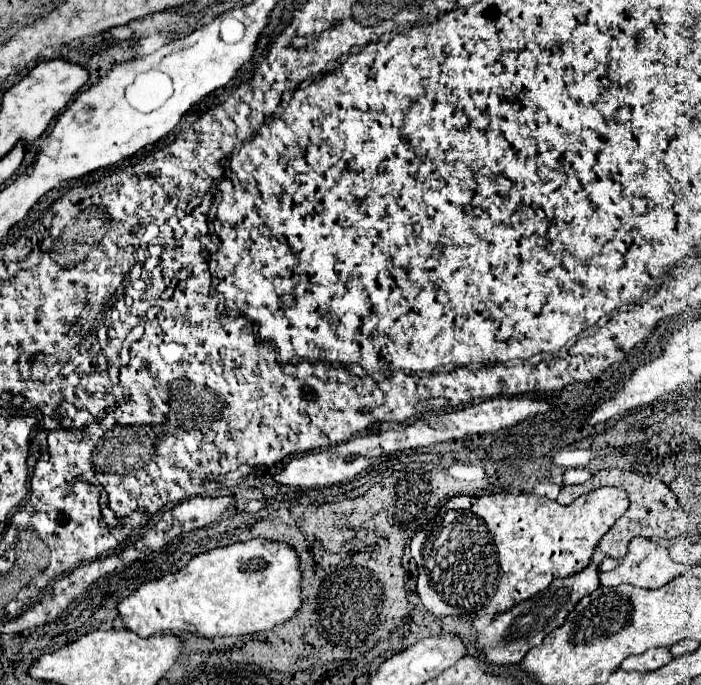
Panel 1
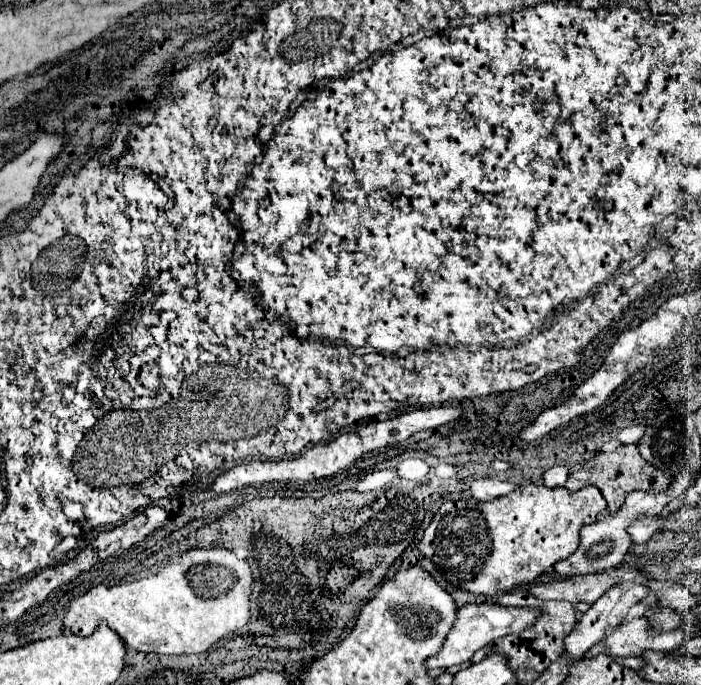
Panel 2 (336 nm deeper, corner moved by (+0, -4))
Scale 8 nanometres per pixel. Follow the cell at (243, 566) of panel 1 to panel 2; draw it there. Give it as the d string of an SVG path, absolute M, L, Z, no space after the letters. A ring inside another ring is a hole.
M189 549L187 553L179 553L163 559L153 565L145 573L125 577L121 583L113 585L97 585L89 589L85 595L71 601L67 613L63 615L63 627L75 635L87 637L99 625L99 619L105 619L107 625L121 635L127 647L143 651L143 653L203 653L215 641L225 635L235 633L243 625L249 623L249 595L253 591L253 575L249 565L235 557L233 551L227 549Z

